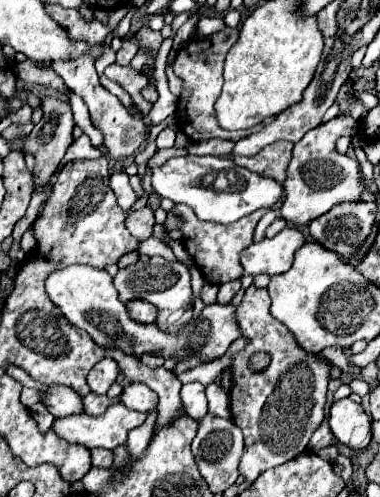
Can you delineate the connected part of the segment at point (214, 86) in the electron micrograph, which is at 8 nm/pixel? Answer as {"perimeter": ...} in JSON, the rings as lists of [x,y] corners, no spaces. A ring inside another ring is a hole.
{"perimeter":[[[193,29],[187,43],[177,53],[175,75],[185,81],[185,111],[177,111],[177,117],[181,119],[179,129],[191,141],[205,141],[205,139],[211,139],[211,137],[239,141],[241,137],[249,135],[247,131],[225,131],[225,129],[221,129],[221,125],[215,119],[215,109],[213,109],[223,86],[225,55],[235,41],[237,41],[237,31],[231,31],[231,29],[225,29],[225,31],[215,33],[211,37],[201,37],[199,31]],[[209,39],[211,39],[211,47],[209,47]]]}

